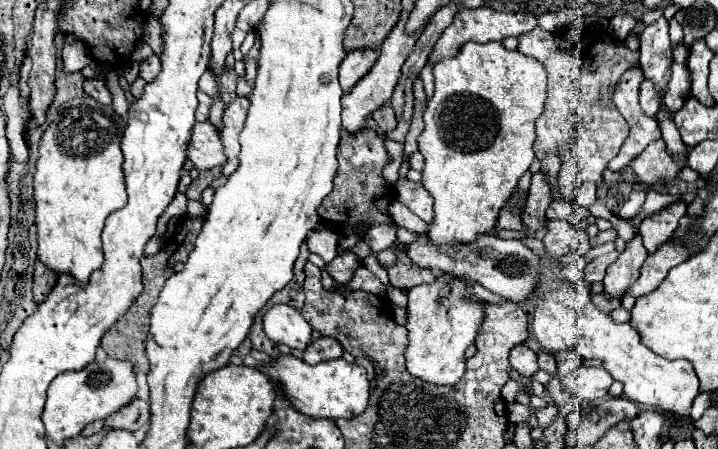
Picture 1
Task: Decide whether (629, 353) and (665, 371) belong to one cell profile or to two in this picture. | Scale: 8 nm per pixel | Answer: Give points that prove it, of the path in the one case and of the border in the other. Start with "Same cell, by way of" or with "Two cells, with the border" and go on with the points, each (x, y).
Same cell, by way of (664, 373)

